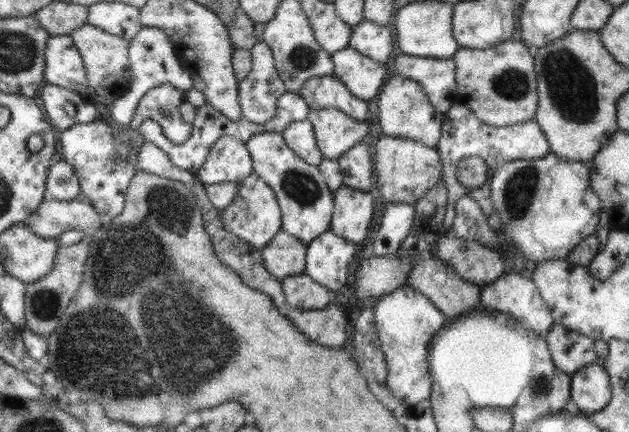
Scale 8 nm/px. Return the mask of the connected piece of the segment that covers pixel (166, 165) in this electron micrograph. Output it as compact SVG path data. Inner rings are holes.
M144 142L138 153L138 168L152 175L191 184L196 176L176 167L165 151L156 144Z

